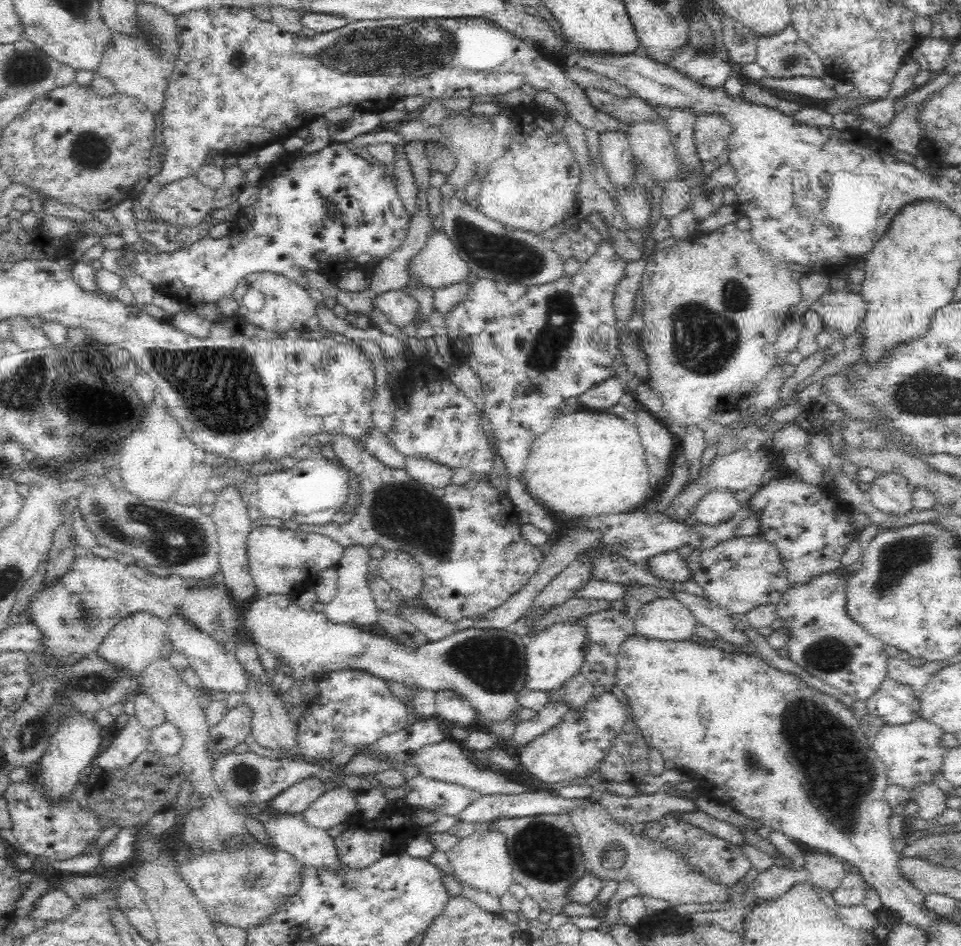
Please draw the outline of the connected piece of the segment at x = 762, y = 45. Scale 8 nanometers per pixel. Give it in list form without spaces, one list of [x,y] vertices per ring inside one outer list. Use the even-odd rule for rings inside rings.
[[[792,22],[780,32],[757,38],[754,61],[770,78],[820,78],[824,74],[822,60],[798,35]]]

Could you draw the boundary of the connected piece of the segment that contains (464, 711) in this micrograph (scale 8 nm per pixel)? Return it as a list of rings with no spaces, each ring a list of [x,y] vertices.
[[[450,690],[436,693],[435,708],[438,720],[445,722],[448,726],[458,726],[465,730],[478,718],[469,701]]]

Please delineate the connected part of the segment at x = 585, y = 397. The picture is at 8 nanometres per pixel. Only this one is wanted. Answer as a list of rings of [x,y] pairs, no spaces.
[[[612,376],[577,397],[580,404],[586,406],[586,409],[601,412],[612,408],[620,400],[622,394],[622,385],[618,382],[618,378]]]

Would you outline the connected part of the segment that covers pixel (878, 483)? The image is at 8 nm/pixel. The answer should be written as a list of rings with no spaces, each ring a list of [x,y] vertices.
[[[885,472],[868,481],[870,502],[884,514],[900,515],[910,512],[911,486],[904,476]]]

